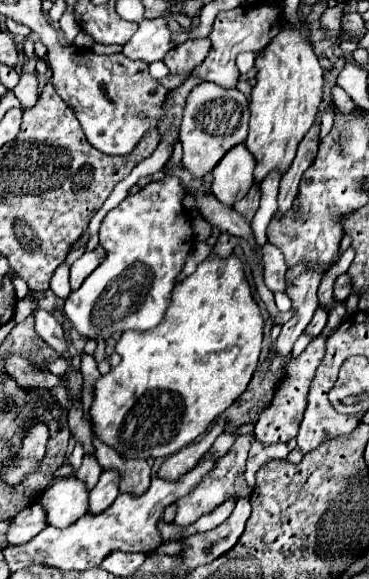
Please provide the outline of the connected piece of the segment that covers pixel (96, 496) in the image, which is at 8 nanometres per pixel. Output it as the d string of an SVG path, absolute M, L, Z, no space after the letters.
M105 470L97 486L89 492L89 514L101 514L107 510L119 494L119 474L115 470Z

